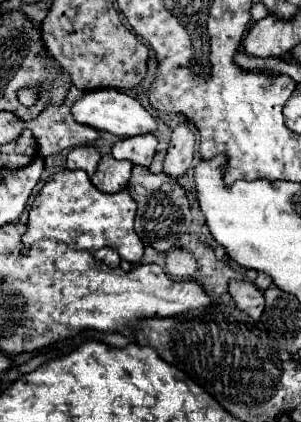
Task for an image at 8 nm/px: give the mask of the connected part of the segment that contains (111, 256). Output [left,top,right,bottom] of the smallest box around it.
[93,248,121,268]

